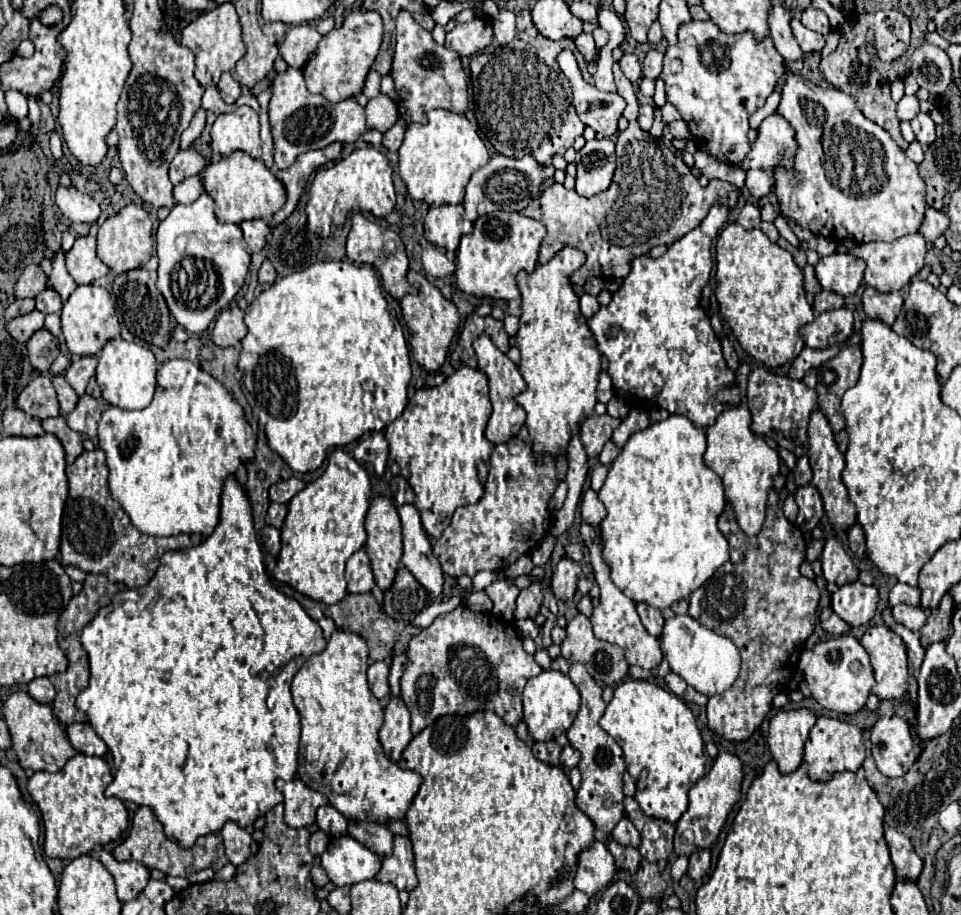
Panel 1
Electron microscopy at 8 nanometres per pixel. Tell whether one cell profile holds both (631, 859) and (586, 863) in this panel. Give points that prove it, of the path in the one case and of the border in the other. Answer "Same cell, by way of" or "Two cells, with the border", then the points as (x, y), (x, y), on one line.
Two cells, with the border (605, 840), (609, 852), (613, 855), (616, 869)

